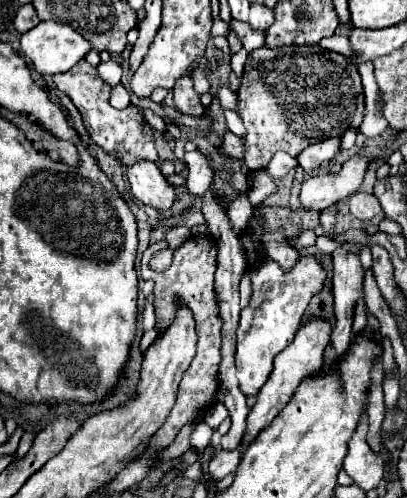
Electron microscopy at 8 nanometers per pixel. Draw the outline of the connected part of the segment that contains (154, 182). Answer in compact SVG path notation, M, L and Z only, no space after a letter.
M137 160L135 164L127 166L127 180L131 194L145 206L153 206L157 210L169 210L173 206L175 190L163 178L155 162Z

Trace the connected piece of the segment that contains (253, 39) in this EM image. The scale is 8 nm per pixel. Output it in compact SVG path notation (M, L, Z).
M233 20L231 26L237 32L237 36L241 38L247 52L253 52L253 50L265 46L265 32L263 30L253 30L249 24L243 24L243 22L237 22L237 20Z

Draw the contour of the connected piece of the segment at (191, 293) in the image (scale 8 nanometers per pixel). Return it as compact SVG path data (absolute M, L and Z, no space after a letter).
M195 234L187 242L183 242L179 248L173 250L173 264L165 272L155 272L149 268L149 260L155 252L161 248L167 248L165 240L153 242L147 246L147 250L141 256L141 276L143 280L153 280L153 296L155 296L155 318L157 318L157 334L161 336L175 320L175 310L177 304L185 306L193 312L195 318L195 330L197 330L197 354L183 374L183 382L179 386L177 402L171 410L169 422L161 428L161 432L156 432L151 438L151 448L163 450L173 444L175 436L179 430L189 422L189 420L201 420L207 410L215 402L215 394L219 390L219 364L221 364L221 318L219 318L219 308L217 308L217 294L215 294L215 270L217 270L217 244L211 240L207 234Z

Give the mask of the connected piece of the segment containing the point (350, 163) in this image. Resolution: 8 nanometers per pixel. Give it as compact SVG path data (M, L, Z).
M365 154L351 156L335 174L311 176L301 186L301 204L307 210L321 212L357 192L363 184L371 160Z

